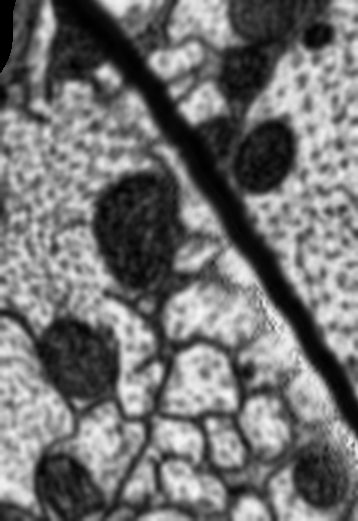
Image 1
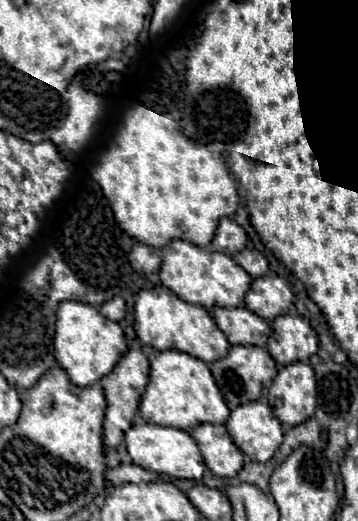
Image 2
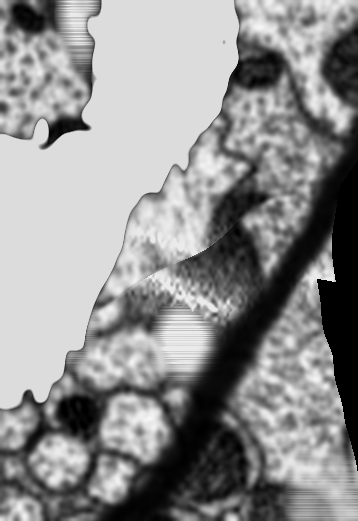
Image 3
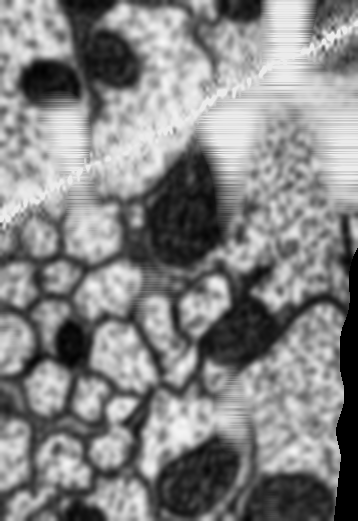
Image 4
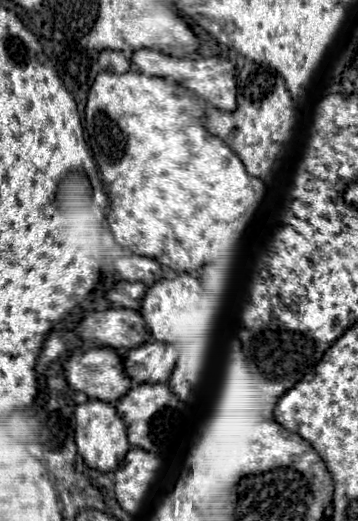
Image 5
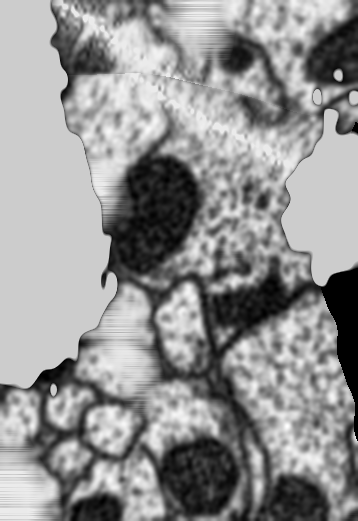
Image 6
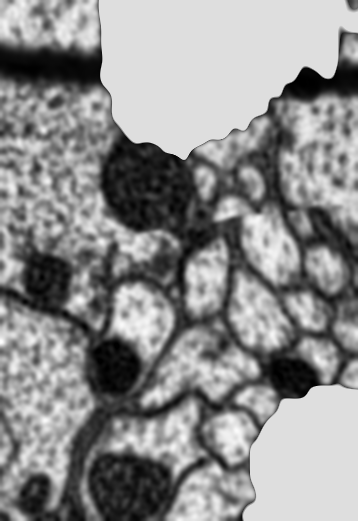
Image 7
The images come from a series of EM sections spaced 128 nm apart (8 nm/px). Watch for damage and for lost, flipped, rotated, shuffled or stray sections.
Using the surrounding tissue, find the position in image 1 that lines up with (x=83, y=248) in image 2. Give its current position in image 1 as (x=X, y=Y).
(x=127, y=245)

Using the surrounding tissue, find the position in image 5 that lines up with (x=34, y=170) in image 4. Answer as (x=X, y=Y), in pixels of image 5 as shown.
(x=48, y=280)

